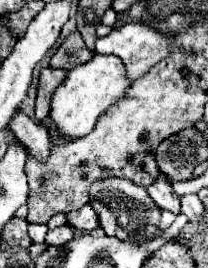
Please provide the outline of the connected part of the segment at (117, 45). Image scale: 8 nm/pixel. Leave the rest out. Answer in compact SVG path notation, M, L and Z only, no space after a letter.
M127 23L113 29L109 35L99 37L95 53L119 57L125 65L127 79L135 81L139 75L145 75L151 65L167 57L169 45L169 35L161 35L141 23Z

